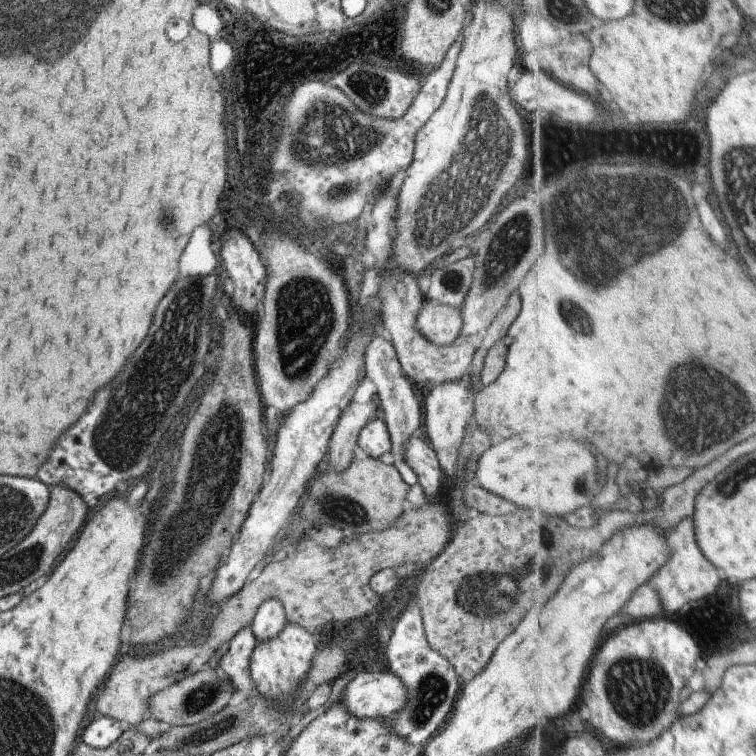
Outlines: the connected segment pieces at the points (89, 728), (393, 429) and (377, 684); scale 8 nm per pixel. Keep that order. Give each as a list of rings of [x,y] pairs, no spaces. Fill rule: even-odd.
[[[100,715],[82,730],[79,739],[87,746],[104,749],[115,742],[123,732],[123,725],[112,718]]]
[[[373,334],[372,339],[364,346],[363,364],[365,376],[370,378],[371,382],[376,386],[377,392],[375,396],[377,396],[385,413],[383,422],[390,438],[390,453],[393,456],[392,465],[400,472],[400,477],[409,486],[417,484],[417,476],[405,462],[404,450],[408,440],[418,433],[417,428],[421,426],[419,404],[411,391],[407,376],[401,370],[395,349],[385,335],[377,336]]]
[[[385,670],[355,674],[337,701],[357,718],[384,721],[405,706],[406,698],[403,681]]]

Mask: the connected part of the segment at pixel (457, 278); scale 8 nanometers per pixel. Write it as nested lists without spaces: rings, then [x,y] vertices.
[[[473,254],[451,264],[437,266],[429,276],[430,283],[424,299],[440,305],[456,303],[461,308],[472,281],[473,269]]]

